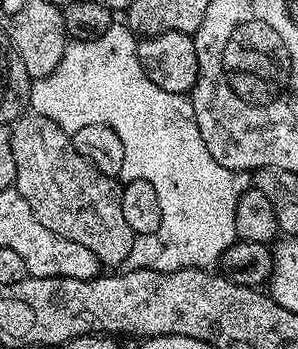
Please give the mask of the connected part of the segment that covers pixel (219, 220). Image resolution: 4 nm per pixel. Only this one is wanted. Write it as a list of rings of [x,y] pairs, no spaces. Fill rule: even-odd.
[[[120,23],[112,24],[109,30],[103,32],[103,35],[99,35],[98,38],[91,39],[90,41],[70,40],[63,51],[63,59],[59,59],[59,67],[55,67],[55,71],[51,71],[51,75],[38,77],[30,84],[27,105],[36,116],[51,119],[64,133],[70,135],[75,131],[79,131],[79,127],[90,125],[91,123],[99,123],[100,125],[111,127],[111,131],[115,131],[115,135],[119,135],[120,141],[123,142],[123,155],[125,156],[123,167],[119,174],[120,180],[127,182],[143,179],[147,183],[151,183],[151,187],[155,187],[155,195],[159,195],[159,207],[161,208],[161,222],[154,233],[146,237],[134,236],[131,255],[127,255],[124,268],[150,269],[160,273],[170,273],[171,271],[179,271],[188,265],[201,265],[210,260],[210,253],[221,244],[226,236],[228,211],[231,207],[232,197],[237,191],[237,186],[242,184],[243,177],[234,166],[220,165],[215,159],[211,159],[206,155],[203,147],[199,145],[199,139],[195,137],[195,131],[191,127],[191,115],[187,111],[187,99],[182,94],[163,91],[163,87],[155,87],[155,83],[151,83],[151,79],[147,79],[147,75],[137,58],[137,42],[138,38],[133,30],[125,23],[121,23],[121,25]]]

